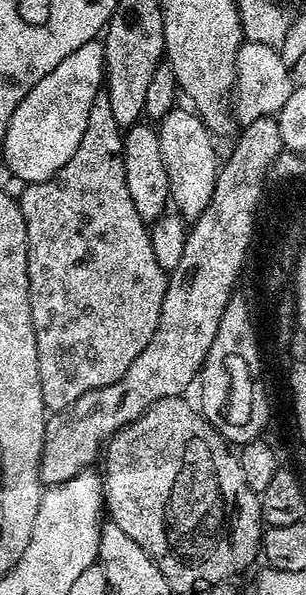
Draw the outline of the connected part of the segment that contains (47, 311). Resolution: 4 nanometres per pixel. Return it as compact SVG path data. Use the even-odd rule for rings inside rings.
M104 87L91 103L83 139L75 155L51 179L26 184L19 198L27 223L27 271L31 323L35 327L35 347L39 355L39 380L46 410L69 409L87 391L115 384L126 375L131 363L151 343L163 307L167 271L155 259L150 226L139 219L135 203L127 191L123 171L123 126L115 123L111 99Z

